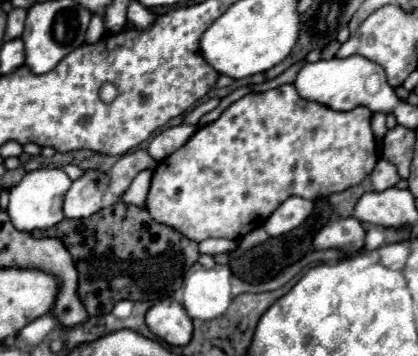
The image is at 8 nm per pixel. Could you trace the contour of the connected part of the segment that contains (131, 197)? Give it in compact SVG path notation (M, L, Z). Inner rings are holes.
M142 171L130 185L130 189L120 197L120 201L124 203L132 203L142 207L146 201L146 193L150 189L150 179L152 179L152 171Z

